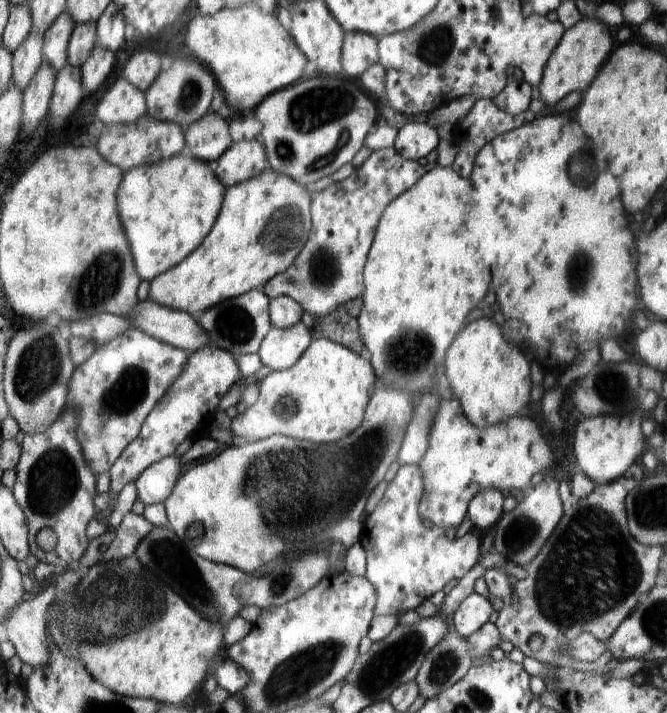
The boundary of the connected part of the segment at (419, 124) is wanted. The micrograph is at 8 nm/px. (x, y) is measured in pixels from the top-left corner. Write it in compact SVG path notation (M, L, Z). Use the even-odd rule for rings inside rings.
M418 118L398 130L393 147L404 158L417 161L437 148L441 134L438 128Z

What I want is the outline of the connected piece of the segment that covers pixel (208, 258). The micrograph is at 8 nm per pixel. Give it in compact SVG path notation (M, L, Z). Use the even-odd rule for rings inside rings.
M266 170L259 177L227 189L228 198L223 198L224 214L220 214L220 222L215 223L216 230L212 230L212 238L208 238L208 242L204 242L204 246L200 246L195 251L196 254L192 254L192 258L187 258L167 273L154 278L149 287L149 298L154 302L183 311L196 321L221 301L264 286L272 277L288 270L310 234L310 194L303 184L287 174Z

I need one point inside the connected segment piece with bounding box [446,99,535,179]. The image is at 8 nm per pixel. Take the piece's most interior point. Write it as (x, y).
(485, 121)

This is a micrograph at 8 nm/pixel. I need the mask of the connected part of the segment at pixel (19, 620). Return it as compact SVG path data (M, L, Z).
M54 574L46 591L28 599L16 614L10 614L4 622L10 641L18 648L19 658L34 668L48 668L53 640L48 634L47 615L48 606L58 592L55 585Z

